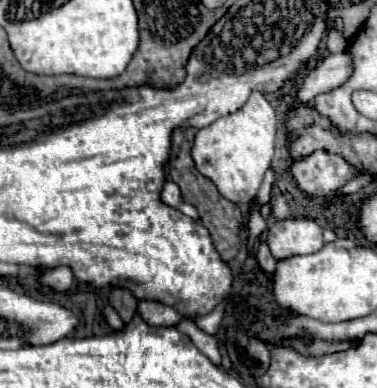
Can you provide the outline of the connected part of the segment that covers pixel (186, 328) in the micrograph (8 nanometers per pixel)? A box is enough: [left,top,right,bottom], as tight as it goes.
[177,319,221,365]

